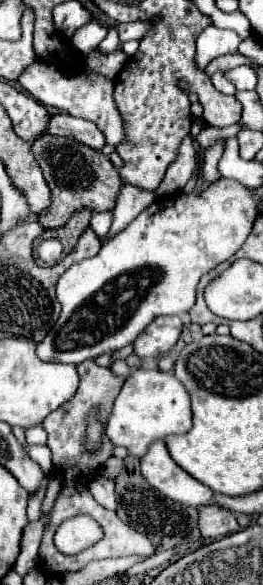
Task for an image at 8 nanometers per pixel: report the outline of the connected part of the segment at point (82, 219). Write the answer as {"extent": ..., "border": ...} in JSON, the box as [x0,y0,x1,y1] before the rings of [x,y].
{"extent":[46,208,92,254],"border":[[[88,208],[78,210],[62,228],[48,230],[46,234],[56,236],[64,244],[64,254],[68,254],[78,244],[78,238],[82,236],[82,232],[90,226],[90,218],[92,218],[92,212]]]}

